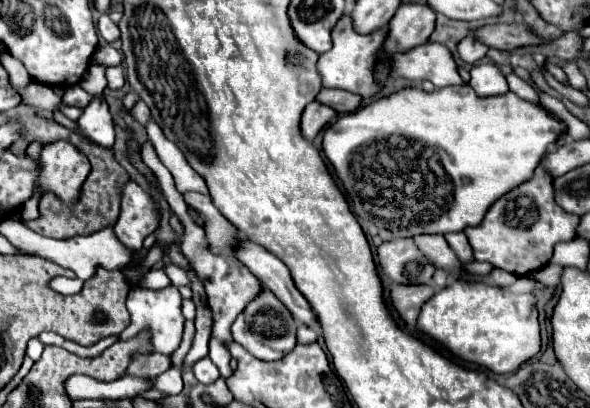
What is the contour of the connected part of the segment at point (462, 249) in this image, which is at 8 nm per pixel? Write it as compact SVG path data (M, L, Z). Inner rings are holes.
M454 232L454 234L446 234L446 240L450 244L450 248L456 252L456 256L462 260L462 262L472 262L474 256L472 256L472 248L468 244L468 238L464 232Z

